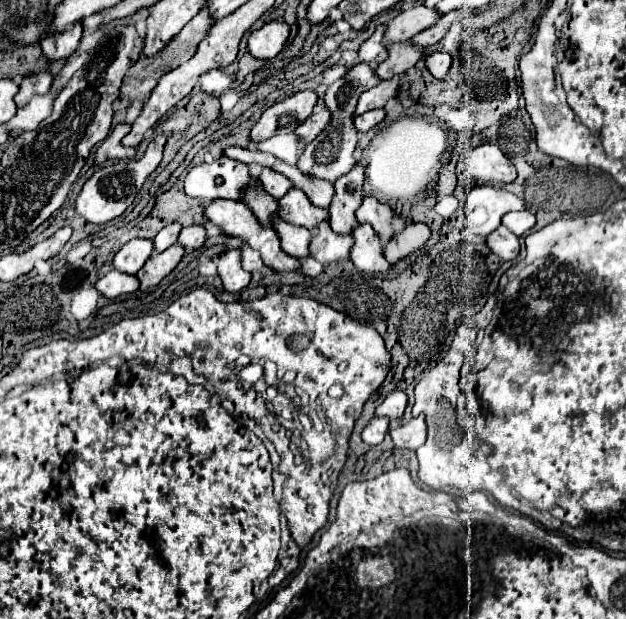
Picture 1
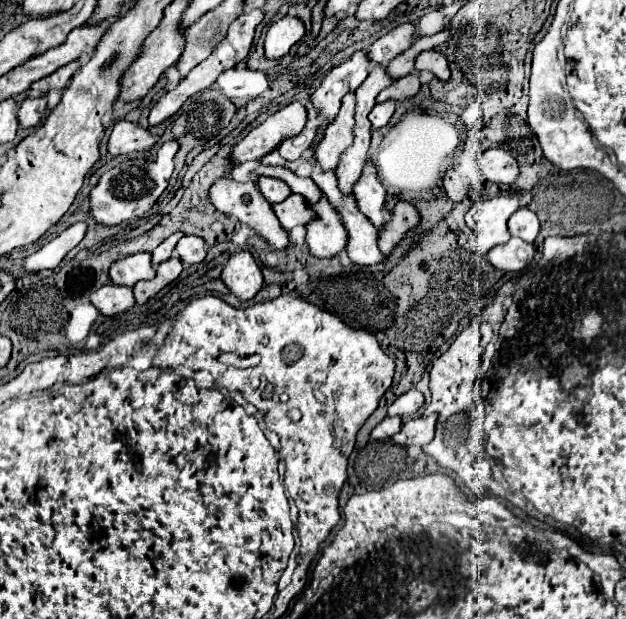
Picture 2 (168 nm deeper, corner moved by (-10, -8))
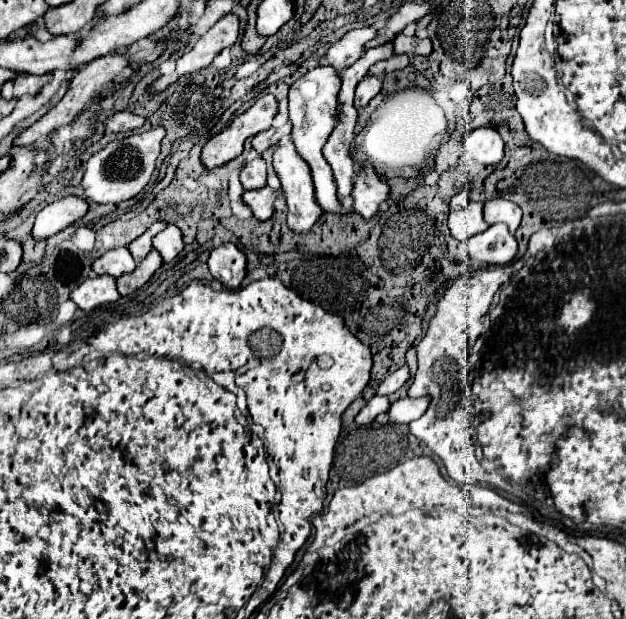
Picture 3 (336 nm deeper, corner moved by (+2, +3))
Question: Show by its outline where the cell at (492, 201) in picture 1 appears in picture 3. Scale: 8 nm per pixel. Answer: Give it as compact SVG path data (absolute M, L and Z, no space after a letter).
M460 192L450 200L450 212L448 212L448 228L454 238L468 240L470 236L476 236L488 228L484 220L484 202L472 202L472 200L460 200Z

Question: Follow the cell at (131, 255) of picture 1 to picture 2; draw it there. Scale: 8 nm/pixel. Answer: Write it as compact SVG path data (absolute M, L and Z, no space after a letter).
M134 253L124 259L118 259L110 267L110 279L114 285L128 287L142 279L154 279L154 265L150 263L150 253Z

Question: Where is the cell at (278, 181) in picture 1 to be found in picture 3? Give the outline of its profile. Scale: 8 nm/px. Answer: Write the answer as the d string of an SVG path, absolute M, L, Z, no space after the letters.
M256 158L244 164L240 172L240 180L242 180L244 190L258 190L266 186L266 162L262 158Z

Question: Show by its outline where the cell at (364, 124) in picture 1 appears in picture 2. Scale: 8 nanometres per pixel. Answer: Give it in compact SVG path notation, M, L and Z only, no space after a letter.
M388 99L388 101L384 101L384 103L376 103L374 109L372 109L370 115L368 115L368 119L370 119L370 123L372 123L372 129L384 127L384 125L390 121L394 109L396 109L396 103L394 103L392 99Z

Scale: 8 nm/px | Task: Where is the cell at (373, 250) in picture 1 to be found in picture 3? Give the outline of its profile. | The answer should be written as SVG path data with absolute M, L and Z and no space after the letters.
M316 66L308 70L304 76L300 76L288 94L290 100L290 122L294 124L292 128L292 144L296 146L296 152L300 154L306 164L310 164L312 178L314 178L314 188L316 188L316 200L322 206L324 212L332 214L350 214L338 200L338 188L336 180L332 176L332 170L328 168L328 162L324 160L322 148L332 134L334 128L334 116L336 116L336 92L340 92L340 72L330 66Z

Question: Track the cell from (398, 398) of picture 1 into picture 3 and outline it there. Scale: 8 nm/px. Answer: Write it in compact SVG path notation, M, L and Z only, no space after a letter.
M402 366L402 368L398 368L396 372L392 372L382 384L380 384L380 388L378 388L378 394L380 396L390 396L390 394L394 394L394 392L398 392L406 382L410 380L410 372L408 372L408 366Z

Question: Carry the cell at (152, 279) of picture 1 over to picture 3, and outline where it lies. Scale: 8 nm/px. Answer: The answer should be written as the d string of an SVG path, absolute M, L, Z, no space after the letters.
M152 250L152 252L138 264L138 268L136 268L134 272L124 274L124 276L118 278L118 292L120 292L122 296L126 296L126 294L138 290L140 286L144 286L144 284L152 278L152 274L154 274L160 266L162 266L162 256L160 256L158 250Z

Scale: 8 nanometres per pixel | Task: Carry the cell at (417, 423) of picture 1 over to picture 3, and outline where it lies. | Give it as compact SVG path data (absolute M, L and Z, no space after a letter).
M428 396L424 398L404 398L390 406L386 414L382 414L378 420L382 424L410 424L412 420L420 418L420 414L428 408Z

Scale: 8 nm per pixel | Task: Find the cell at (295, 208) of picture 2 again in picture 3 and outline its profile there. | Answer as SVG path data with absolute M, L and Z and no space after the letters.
M270 186L258 188L258 190L248 190L242 194L242 200L250 206L250 210L254 212L254 216L258 220L268 220L274 214L274 200L276 200L278 192L272 190Z

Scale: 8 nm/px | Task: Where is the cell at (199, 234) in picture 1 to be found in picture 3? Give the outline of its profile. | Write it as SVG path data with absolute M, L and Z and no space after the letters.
M168 224L168 226L152 240L152 244L154 244L154 248L162 254L164 262L170 262L170 260L174 260L174 258L180 254L180 250L184 248L182 230L180 230L178 226Z

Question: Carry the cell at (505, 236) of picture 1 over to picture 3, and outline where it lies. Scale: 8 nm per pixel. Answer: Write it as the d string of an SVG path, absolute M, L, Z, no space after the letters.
M494 224L486 232L476 234L468 240L470 258L490 266L502 266L512 262L516 250L518 250L518 242L508 232L508 228L504 228L504 224Z

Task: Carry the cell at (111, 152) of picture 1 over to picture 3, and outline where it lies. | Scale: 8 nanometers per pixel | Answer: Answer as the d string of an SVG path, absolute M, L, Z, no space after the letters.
M116 112L112 116L108 116L104 120L104 128L106 132L112 132L112 134L118 134L118 132L128 132L128 130L136 130L136 128L142 128L146 122L144 116L136 116L132 112Z

